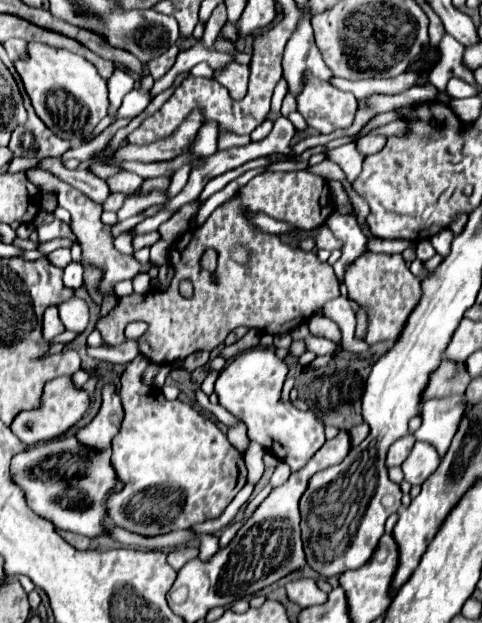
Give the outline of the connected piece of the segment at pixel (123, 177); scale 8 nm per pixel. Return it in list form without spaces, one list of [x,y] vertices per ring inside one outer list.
[[[120,172],[116,176],[110,176],[106,182],[108,182],[112,192],[126,192],[126,194],[136,192],[140,188],[140,184],[142,184],[140,176],[132,174],[132,172]]]

